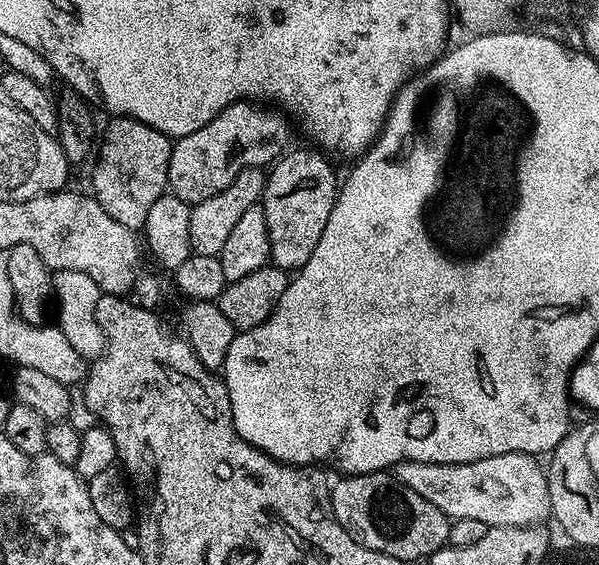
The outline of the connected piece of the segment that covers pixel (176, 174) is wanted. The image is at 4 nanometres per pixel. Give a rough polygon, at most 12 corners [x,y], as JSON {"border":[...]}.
{"border":[[246,99],[172,144],[193,206],[288,148],[288,118]]}

